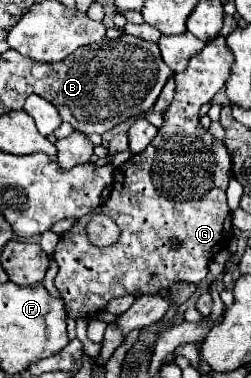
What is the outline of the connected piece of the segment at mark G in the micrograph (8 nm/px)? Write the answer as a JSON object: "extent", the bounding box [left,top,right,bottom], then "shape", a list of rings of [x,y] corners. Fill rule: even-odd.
{"extent":[53,37,233,343],"shape":[[[217,37],[209,41],[203,51],[199,51],[189,67],[181,73],[175,73],[175,97],[169,105],[169,109],[163,113],[163,125],[155,139],[147,145],[145,151],[139,155],[133,155],[129,161],[125,161],[119,169],[115,169],[115,181],[113,191],[95,213],[109,215],[119,227],[121,237],[117,243],[109,247],[95,247],[87,241],[85,225],[87,215],[79,217],[75,225],[65,231],[55,247],[53,259],[59,265],[59,273],[55,277],[55,287],[61,293],[61,299],[65,301],[67,313],[71,319],[85,317],[87,323],[87,337],[95,343],[103,341],[103,333],[107,323],[101,319],[95,319],[97,313],[101,313],[107,303],[121,295],[145,295],[145,293],[157,293],[159,289],[167,289],[179,281],[187,283],[199,283],[205,279],[207,261],[213,259],[221,249],[227,247],[229,239],[233,237],[231,229],[231,211],[227,207],[225,189],[229,185],[229,179],[233,177],[233,163],[227,147],[215,139],[207,129],[199,123],[199,109],[203,103],[211,101],[211,97],[225,85],[229,73],[231,73],[231,51],[225,45],[225,37]],[[177,237],[181,241],[179,249],[171,249],[171,239]]]}

